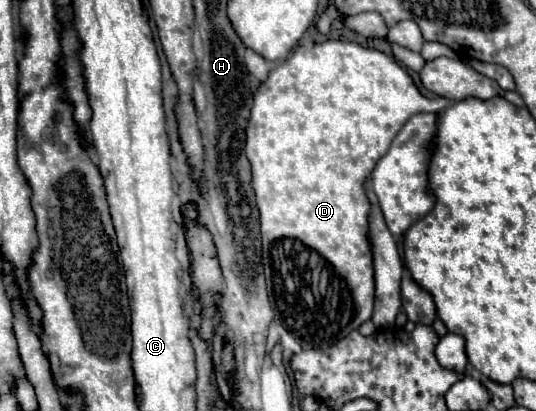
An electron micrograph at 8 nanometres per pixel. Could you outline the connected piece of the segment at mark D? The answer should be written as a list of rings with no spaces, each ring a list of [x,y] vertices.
[[[323,41],[315,43],[311,47],[299,45],[283,63],[279,63],[275,69],[269,71],[267,81],[263,81],[253,97],[253,107],[251,115],[247,121],[245,129],[245,155],[251,163],[251,173],[253,173],[253,191],[255,191],[255,201],[259,207],[259,221],[261,221],[261,239],[263,239],[263,267],[265,267],[265,279],[267,279],[267,291],[271,299],[271,307],[277,315],[277,319],[283,323],[283,327],[297,339],[297,343],[303,349],[325,349],[327,345],[337,343],[343,339],[347,333],[357,329],[361,323],[371,319],[373,313],[373,257],[371,257],[371,245],[367,241],[367,215],[369,215],[369,201],[365,195],[363,181],[371,175],[375,163],[379,157],[383,157],[393,141],[393,137],[399,133],[399,129],[405,125],[405,121],[421,111],[437,113],[445,109],[451,103],[447,97],[439,99],[427,99],[423,97],[413,79],[407,75],[407,71],[395,63],[393,57],[361,47],[359,43],[353,41]]]

